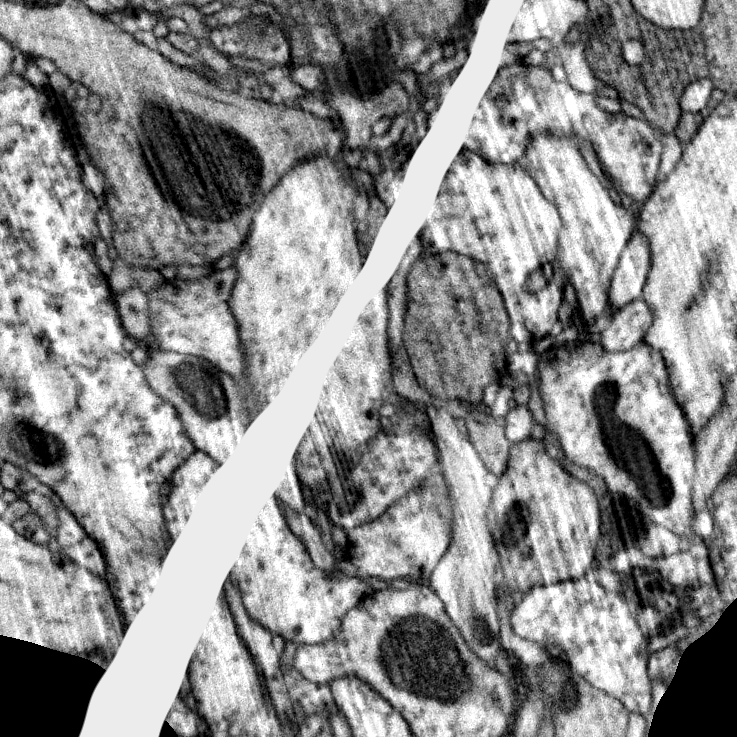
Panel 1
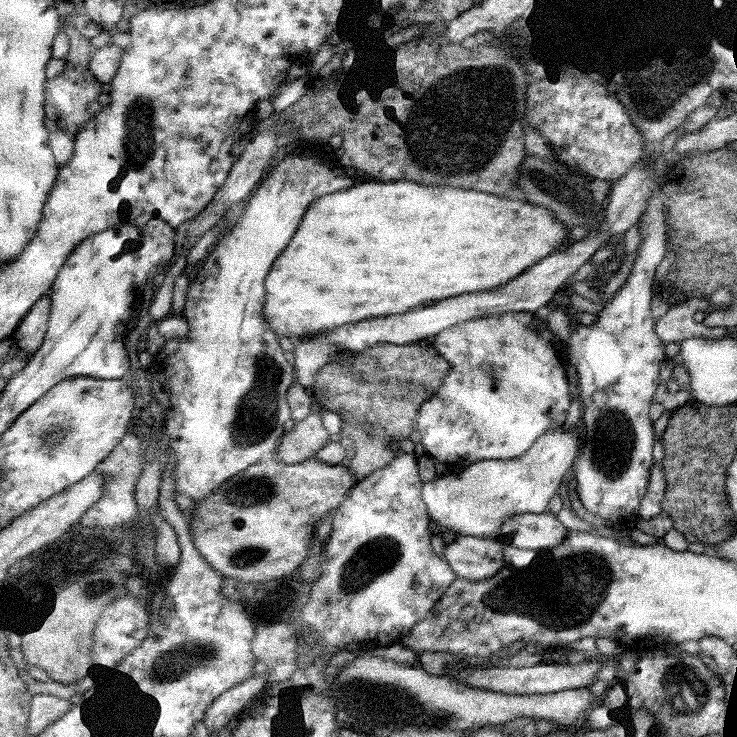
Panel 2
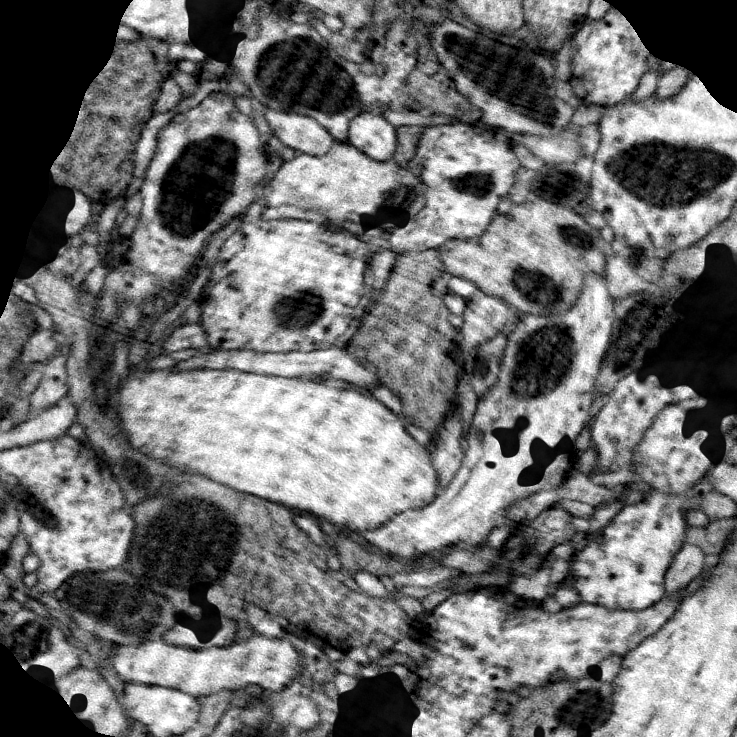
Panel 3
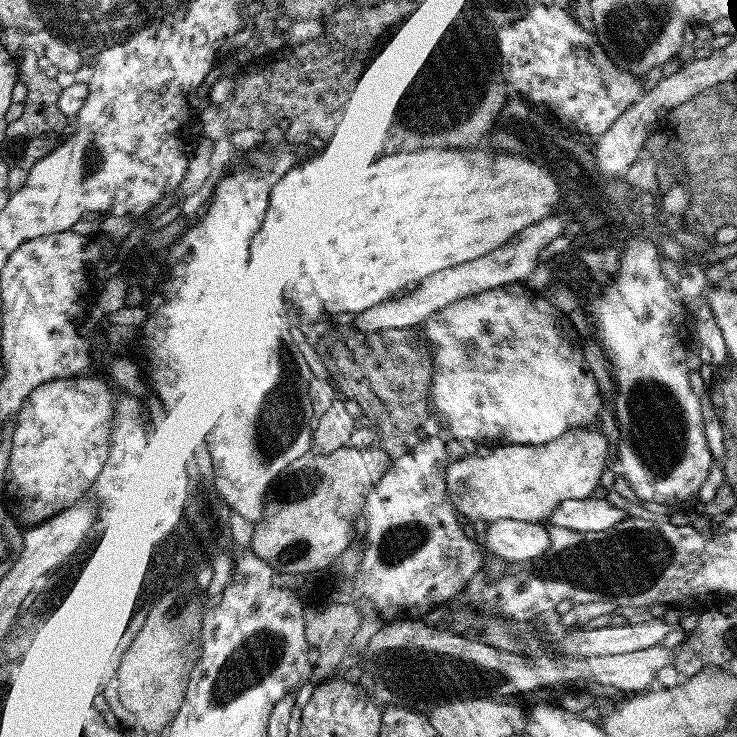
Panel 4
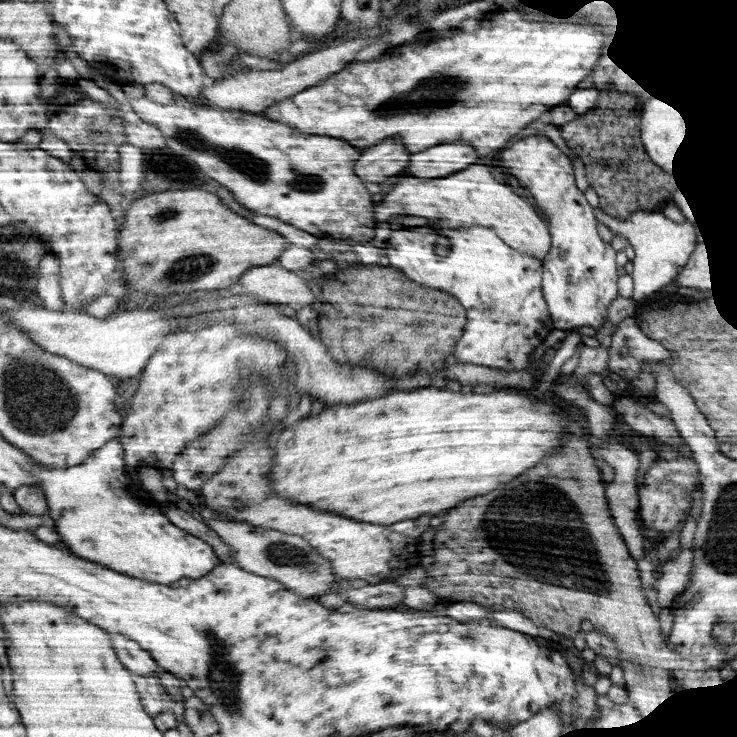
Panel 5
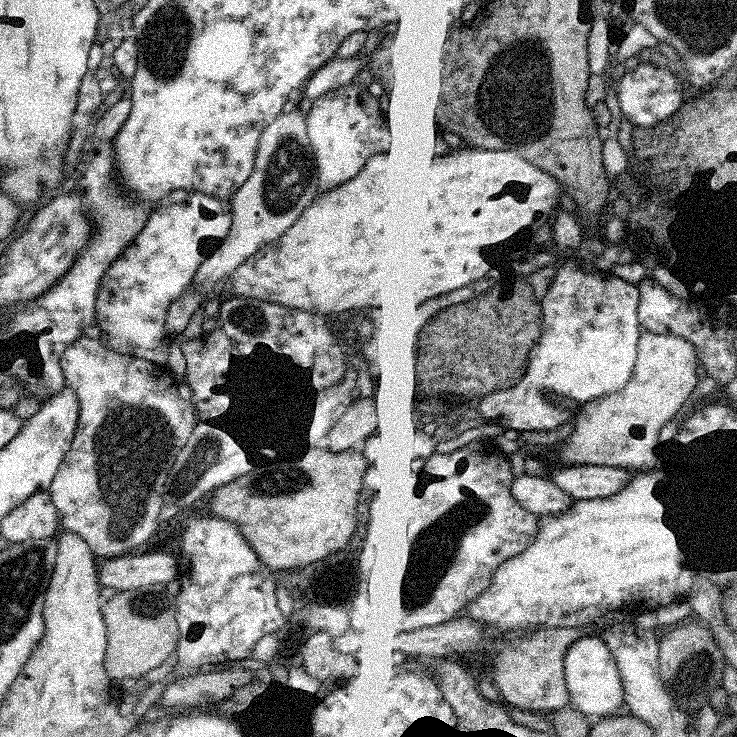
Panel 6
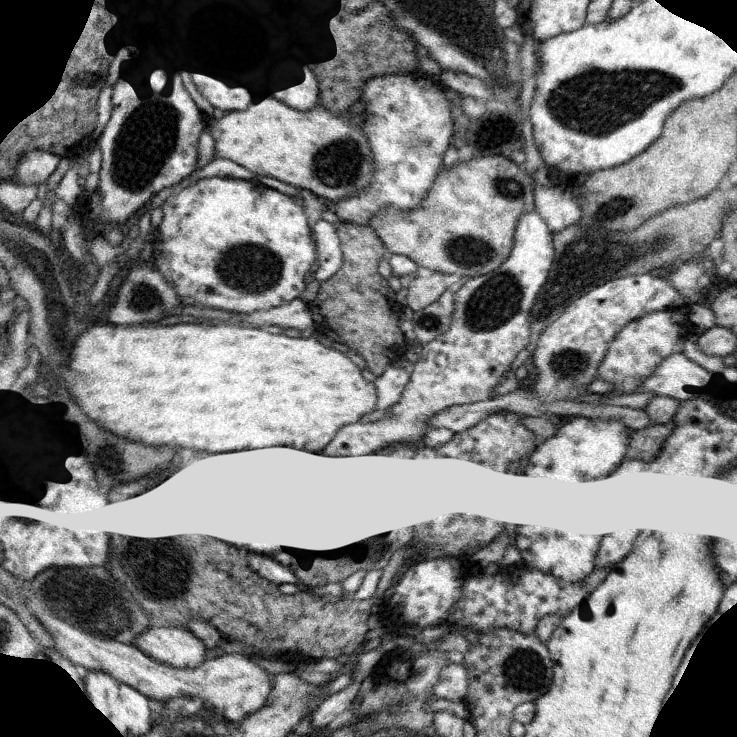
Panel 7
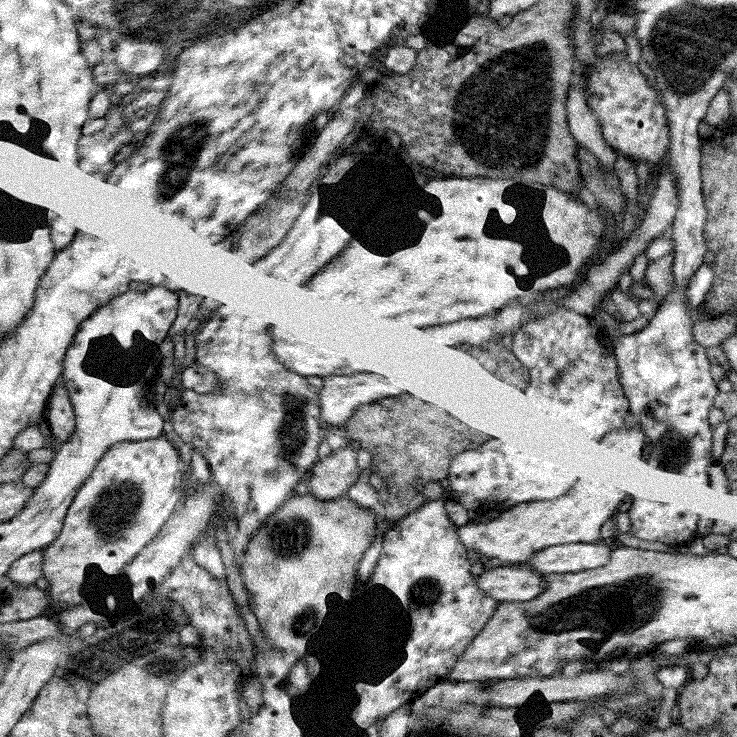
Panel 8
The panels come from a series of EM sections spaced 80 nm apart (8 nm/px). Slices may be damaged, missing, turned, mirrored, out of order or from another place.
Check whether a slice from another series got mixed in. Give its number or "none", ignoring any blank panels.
none

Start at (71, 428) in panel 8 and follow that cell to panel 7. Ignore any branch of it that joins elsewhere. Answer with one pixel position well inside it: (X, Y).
(618, 538)

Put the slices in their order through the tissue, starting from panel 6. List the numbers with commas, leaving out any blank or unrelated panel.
6, 1, 5, 8, 2, 4, 3, 7

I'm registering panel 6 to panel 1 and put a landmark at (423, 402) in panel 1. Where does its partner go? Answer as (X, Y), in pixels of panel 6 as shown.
(365, 345)

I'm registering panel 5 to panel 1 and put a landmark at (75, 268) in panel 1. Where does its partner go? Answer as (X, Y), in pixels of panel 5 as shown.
(443, 632)

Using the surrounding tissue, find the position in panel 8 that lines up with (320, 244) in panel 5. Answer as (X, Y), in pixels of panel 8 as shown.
(392, 513)

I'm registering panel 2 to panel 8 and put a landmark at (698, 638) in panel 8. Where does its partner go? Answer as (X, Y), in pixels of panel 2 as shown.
(629, 638)

